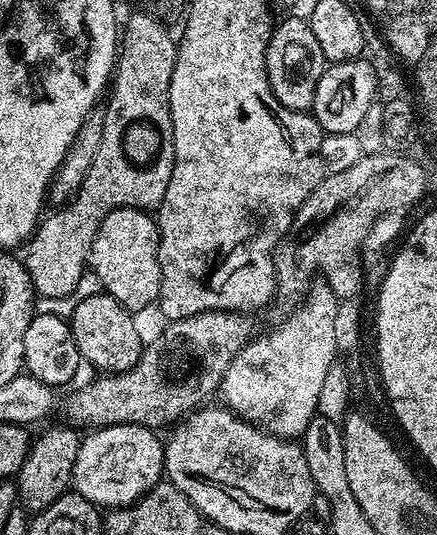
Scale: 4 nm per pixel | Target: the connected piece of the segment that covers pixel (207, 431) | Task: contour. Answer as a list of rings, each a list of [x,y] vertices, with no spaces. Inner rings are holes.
[[[219,407],[220,409],[197,408],[189,412],[175,426],[172,438],[167,439],[164,448],[165,474],[172,470],[172,463],[192,479],[210,485],[218,491],[222,491],[230,501],[234,501],[240,509],[246,511],[272,511],[282,509],[284,511],[302,511],[307,514],[312,508],[314,486],[310,479],[310,467],[306,467],[306,455],[303,448],[295,440],[284,440],[274,434],[266,433],[253,422],[243,421],[237,417],[231,409]]]

